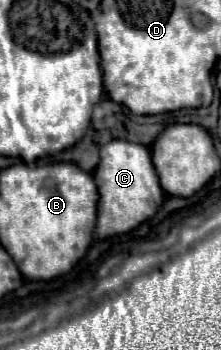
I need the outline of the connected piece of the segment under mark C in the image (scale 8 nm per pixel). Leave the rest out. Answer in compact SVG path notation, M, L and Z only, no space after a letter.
M123 139L109 141L101 147L101 161L93 173L93 179L99 189L99 217L95 232L101 239L129 233L131 229L153 217L153 213L157 213L163 203L163 189L157 181L157 173L151 163L151 153L145 145Z

